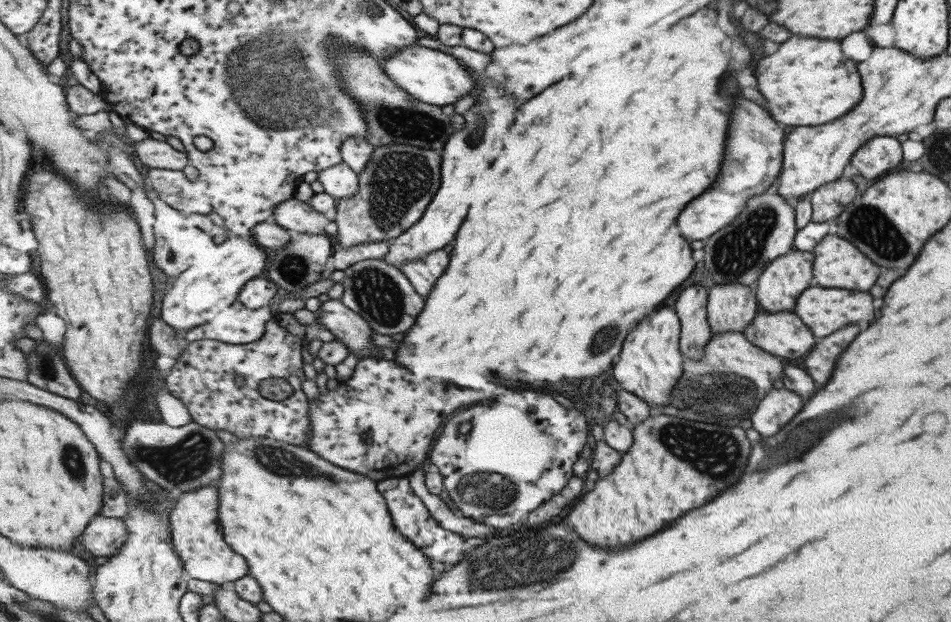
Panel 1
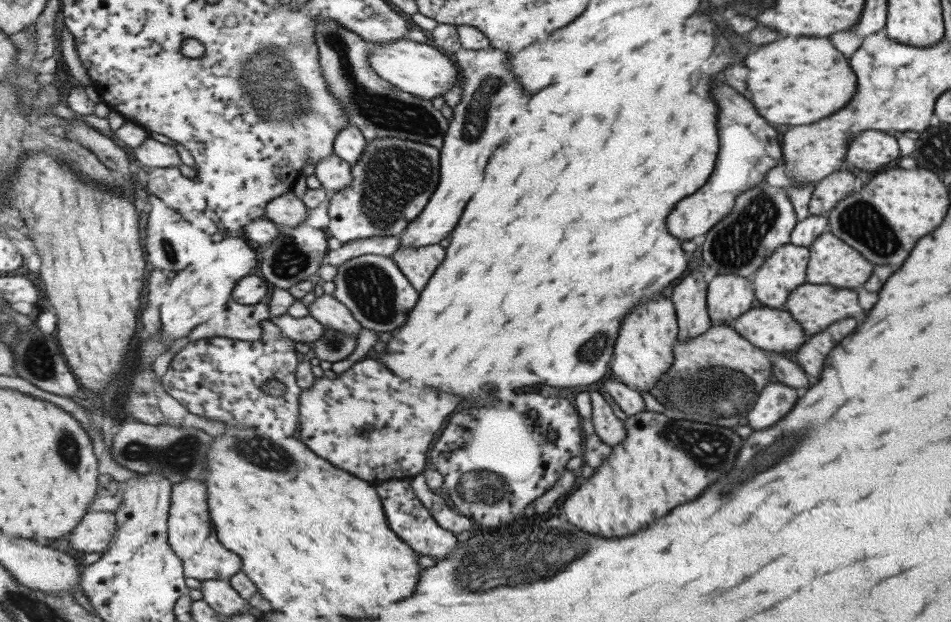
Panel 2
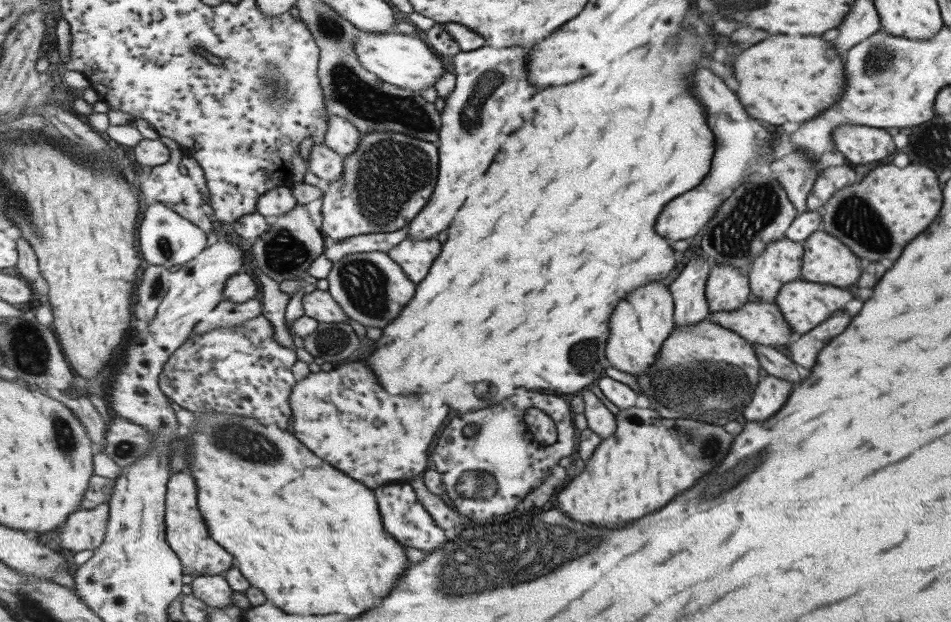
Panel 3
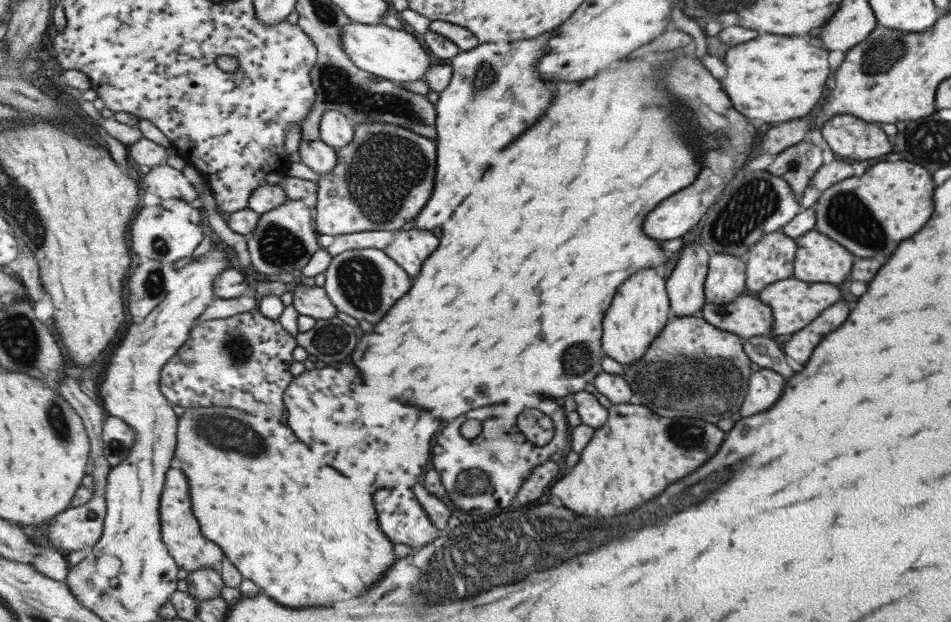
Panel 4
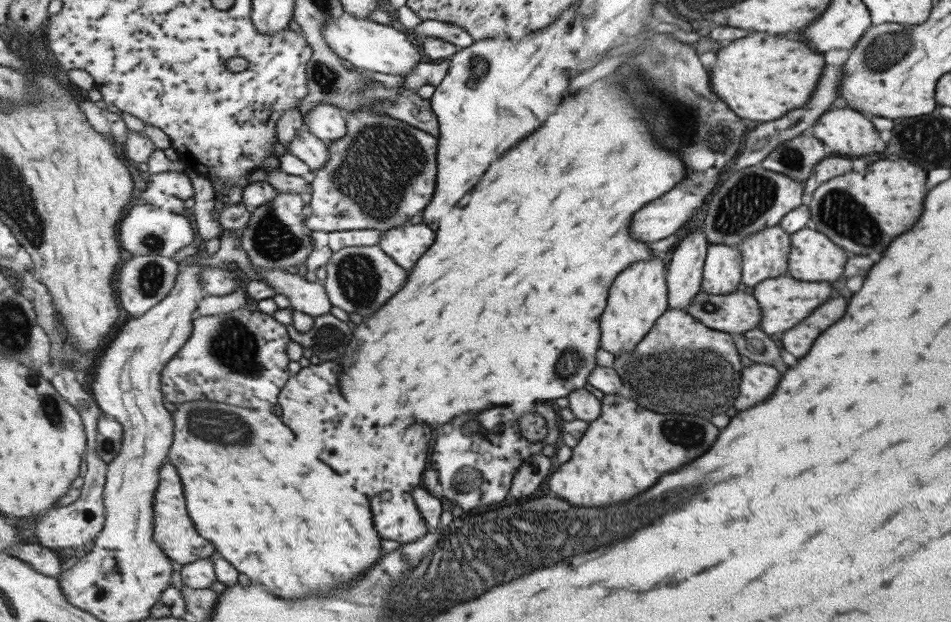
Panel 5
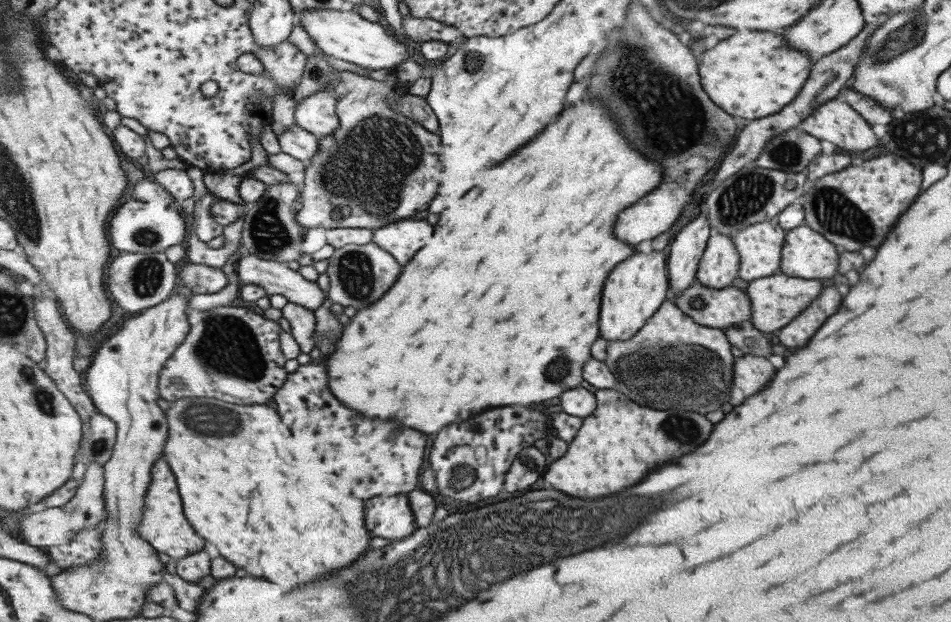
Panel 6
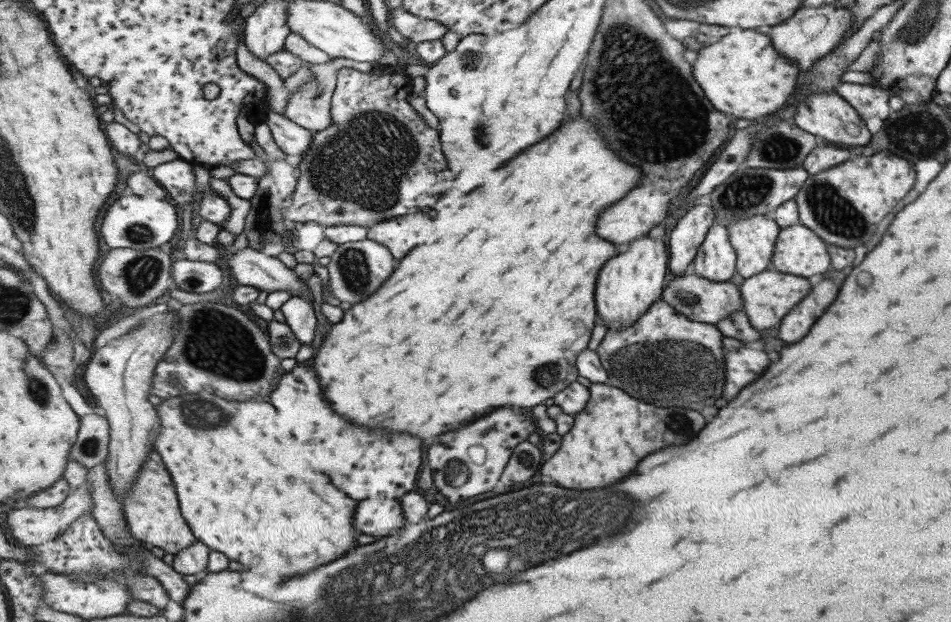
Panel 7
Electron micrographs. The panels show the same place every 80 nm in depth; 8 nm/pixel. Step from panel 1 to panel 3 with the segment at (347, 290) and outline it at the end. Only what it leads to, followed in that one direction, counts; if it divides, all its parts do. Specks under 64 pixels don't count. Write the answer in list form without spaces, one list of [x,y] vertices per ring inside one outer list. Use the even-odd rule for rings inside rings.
[[[381,251],[357,253],[346,256],[339,262],[333,263],[328,276],[328,291],[338,301],[340,307],[351,319],[360,324],[385,328],[397,314],[405,308],[399,294],[409,294],[409,300],[415,296],[415,282],[411,282],[403,267],[388,253]]]

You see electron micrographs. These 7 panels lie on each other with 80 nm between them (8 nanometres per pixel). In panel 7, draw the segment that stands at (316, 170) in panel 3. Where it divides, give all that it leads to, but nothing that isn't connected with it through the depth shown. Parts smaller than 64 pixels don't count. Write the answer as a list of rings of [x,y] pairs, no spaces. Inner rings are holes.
[[[270,106],[266,109],[262,122],[269,125],[277,145],[293,160],[300,159],[313,144],[312,131],[275,112]]]

